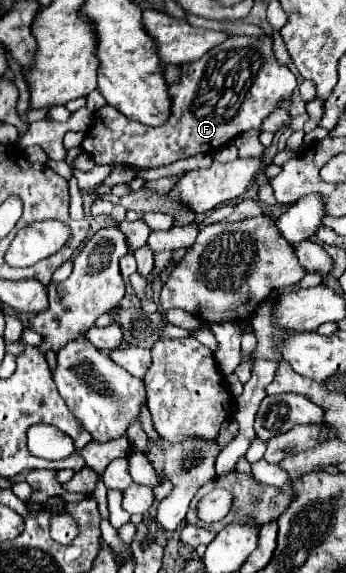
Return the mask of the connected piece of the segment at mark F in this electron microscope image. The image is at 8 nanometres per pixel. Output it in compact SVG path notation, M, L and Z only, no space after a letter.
M228 34L220 46L214 46L196 62L188 62L180 66L180 80L176 84L168 84L168 96L172 98L172 110L168 122L164 122L158 128L144 126L140 122L132 122L130 118L124 118L118 110L112 106L104 106L96 110L94 122L90 130L86 132L86 138L82 140L80 148L96 162L96 164L128 164L136 168L158 168L172 164L180 158L192 156L192 154L212 154L220 146L226 146L230 140L234 140L238 134L260 128L264 118L268 118L278 106L280 100L290 98L294 88L298 86L296 76L282 66L272 50L272 36L236 36Z

